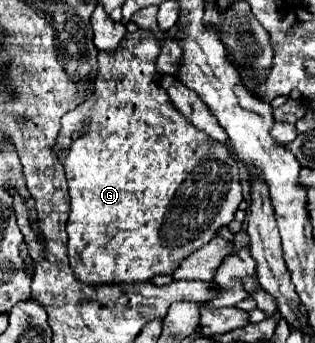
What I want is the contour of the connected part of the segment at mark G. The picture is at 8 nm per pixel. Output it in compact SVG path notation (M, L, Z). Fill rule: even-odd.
M137 30L133 34L125 34L125 38L121 40L121 44L117 46L117 50L113 52L99 52L99 74L93 82L93 92L75 108L69 110L63 116L63 128L59 132L59 138L55 142L55 146L51 148L57 158L61 160L63 168L65 168L65 176L69 182L69 196L71 196L71 218L67 222L67 252L69 252L69 264L71 270L75 274L75 278L79 282L85 284L137 284L137 282L151 282L153 276L157 274L173 274L177 270L177 266L199 246L207 244L217 228L229 224L233 220L233 214L239 206L239 202L243 200L243 192L241 192L241 170L239 170L239 162L233 158L231 148L227 148L227 144L215 142L213 138L209 138L207 134L201 134L201 130L197 130L189 120L185 120L179 110L175 110L175 106L169 102L169 96L165 94L165 90L161 90L159 82L159 72L155 70L155 58L159 54L159 42L149 34L143 36L139 32L145 30Z

